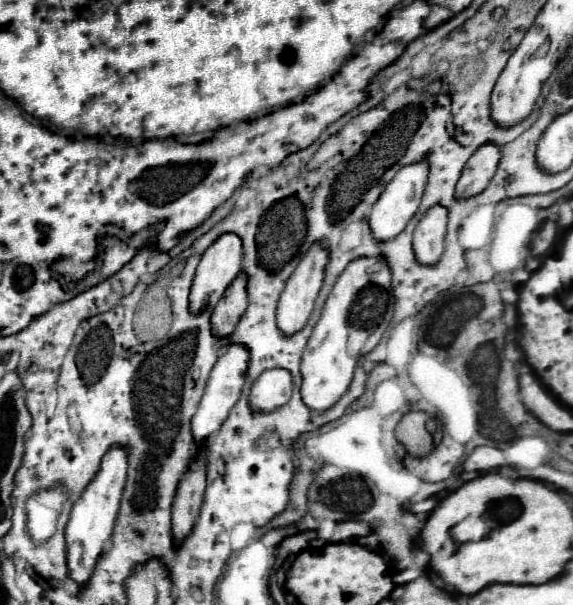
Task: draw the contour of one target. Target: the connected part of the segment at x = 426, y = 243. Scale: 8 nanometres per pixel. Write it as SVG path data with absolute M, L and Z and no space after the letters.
M433 206L417 224L413 234L413 252L419 264L433 266L443 254L443 240L447 228L447 210Z

